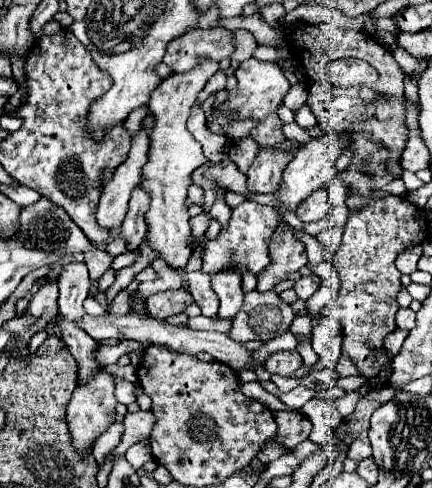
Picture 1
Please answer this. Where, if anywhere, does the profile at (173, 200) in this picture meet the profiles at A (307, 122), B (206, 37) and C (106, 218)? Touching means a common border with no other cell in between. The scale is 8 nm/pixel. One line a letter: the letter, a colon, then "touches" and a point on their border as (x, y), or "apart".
A: apart
B: touches (196, 66)
C: touches (145, 162)

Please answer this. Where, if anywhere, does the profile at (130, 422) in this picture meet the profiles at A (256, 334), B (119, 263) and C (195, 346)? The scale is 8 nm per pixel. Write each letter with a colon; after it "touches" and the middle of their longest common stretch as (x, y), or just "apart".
A: apart
B: apart
C: apart

